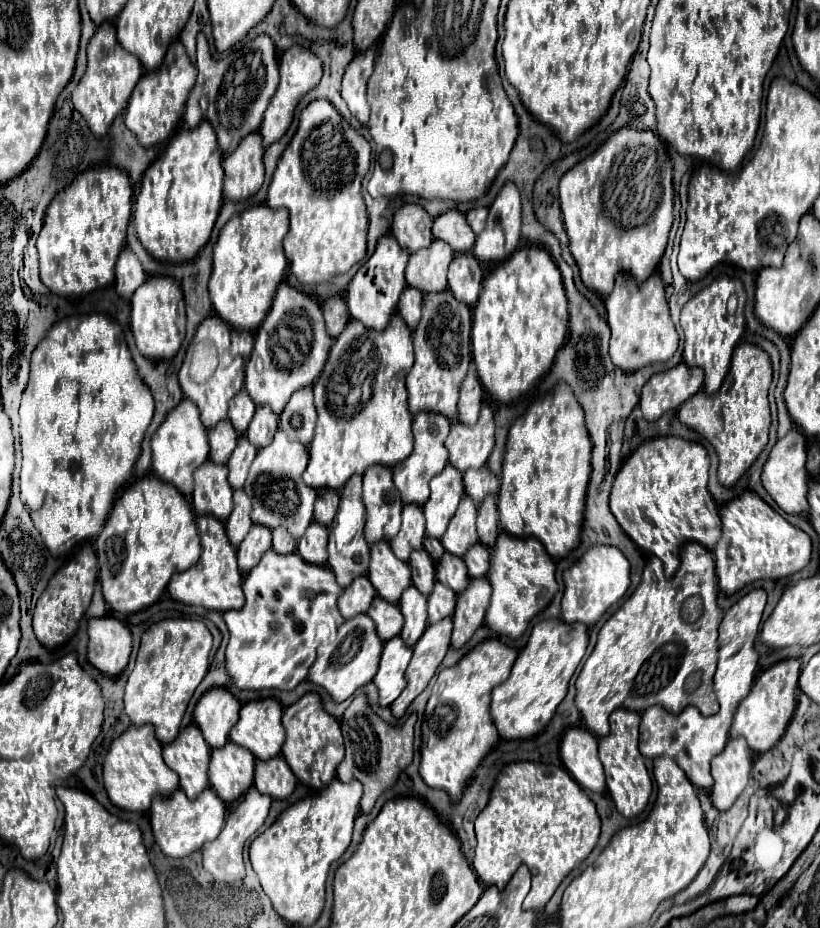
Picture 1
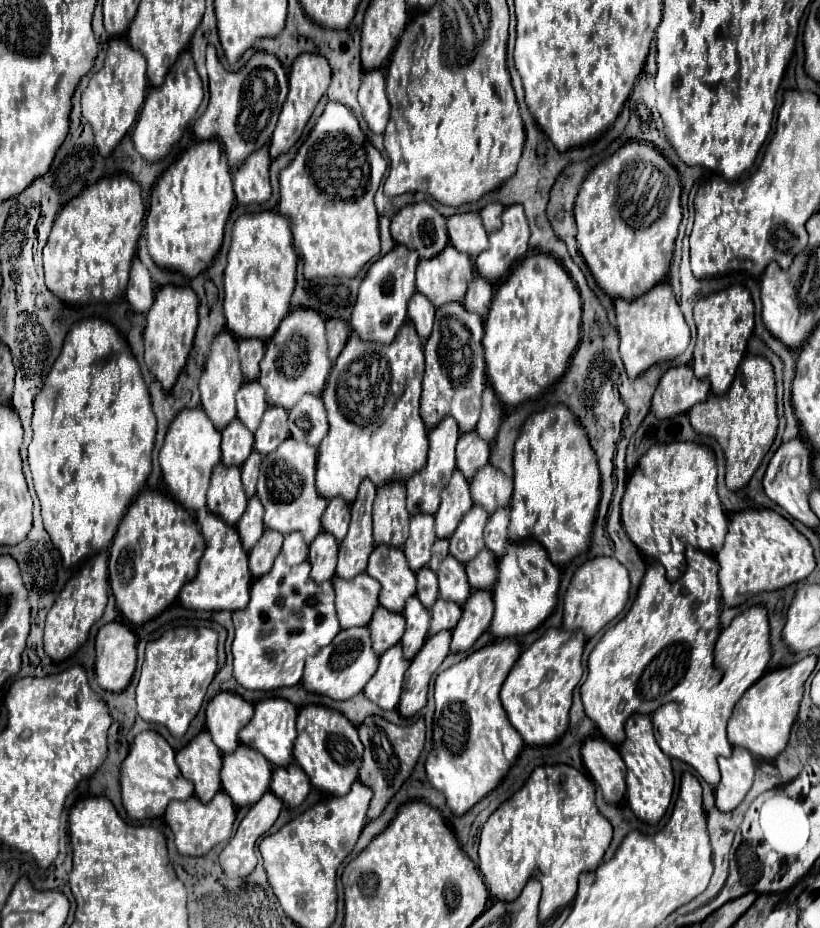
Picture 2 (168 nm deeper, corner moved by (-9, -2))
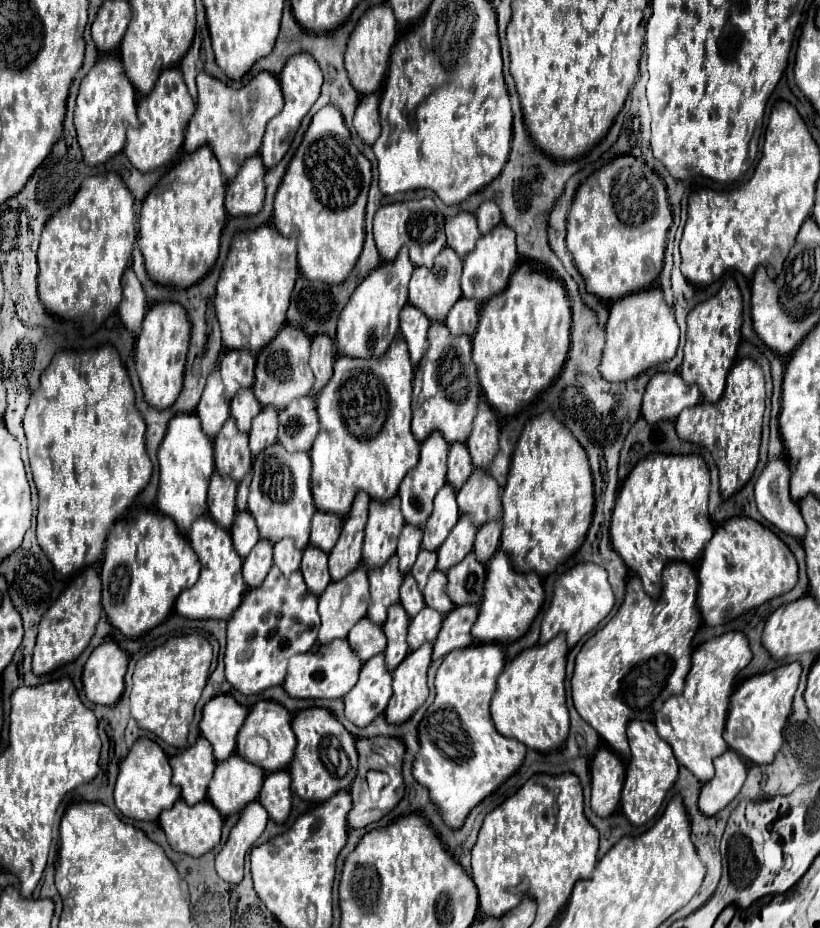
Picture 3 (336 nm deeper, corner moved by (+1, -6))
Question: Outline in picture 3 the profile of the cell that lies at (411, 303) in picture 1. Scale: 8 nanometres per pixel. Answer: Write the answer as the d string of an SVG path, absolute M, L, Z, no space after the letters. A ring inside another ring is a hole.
M406 304L406 308L400 314L400 334L408 344L410 360L414 366L418 366L422 354L428 348L428 342L426 342L428 326L430 326L430 320L424 316L424 312L420 312L412 304Z

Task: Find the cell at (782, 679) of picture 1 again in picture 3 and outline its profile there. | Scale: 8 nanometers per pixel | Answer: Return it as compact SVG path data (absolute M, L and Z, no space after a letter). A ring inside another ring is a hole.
M790 662L776 670L744 680L730 698L730 712L726 718L724 740L728 748L754 764L770 764L782 746L782 728L792 712L792 696L798 688L802 666Z

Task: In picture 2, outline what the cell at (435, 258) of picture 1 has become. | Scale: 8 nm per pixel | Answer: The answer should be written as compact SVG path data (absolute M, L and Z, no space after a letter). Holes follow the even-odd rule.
M448 244L434 260L420 260L416 272L418 292L436 308L448 302L462 302L474 274L470 256Z

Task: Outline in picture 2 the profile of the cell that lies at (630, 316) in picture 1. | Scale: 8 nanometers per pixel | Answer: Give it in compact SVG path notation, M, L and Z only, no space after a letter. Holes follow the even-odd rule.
M668 282L656 284L644 296L628 302L624 298L614 300L618 334L620 334L620 356L630 380L638 378L650 366L680 356L690 342L690 328L678 308L672 286Z

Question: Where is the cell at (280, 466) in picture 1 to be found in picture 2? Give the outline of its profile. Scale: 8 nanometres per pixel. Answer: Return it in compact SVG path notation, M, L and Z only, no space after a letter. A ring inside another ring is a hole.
M294 438L284 440L274 452L262 458L258 478L258 498L264 506L264 524L282 534L300 532L304 542L310 544L322 532L322 514L328 500L316 492L316 448Z

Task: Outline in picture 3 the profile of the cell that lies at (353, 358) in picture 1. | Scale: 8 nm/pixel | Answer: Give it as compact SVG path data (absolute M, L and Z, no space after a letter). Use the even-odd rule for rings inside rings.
M400 334L378 360L336 358L332 380L316 398L320 432L310 450L310 488L320 512L346 516L358 490L368 492L374 500L390 500L404 476L418 464L420 444L410 430L412 378L414 366Z

